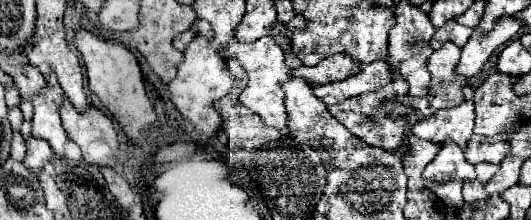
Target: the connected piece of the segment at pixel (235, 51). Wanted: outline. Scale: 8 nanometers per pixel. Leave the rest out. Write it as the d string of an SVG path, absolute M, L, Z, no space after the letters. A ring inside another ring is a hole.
M267 35L255 43L239 43L239 41L231 39L229 47L223 51L223 57L239 59L249 75L249 83L241 93L241 103L247 109L259 113L265 125L275 127L275 129L285 129L287 127L287 111L285 111L285 93L281 89L281 83L291 79L291 75L289 75L289 67L285 65L285 55L281 51L281 47L273 41L273 37Z

